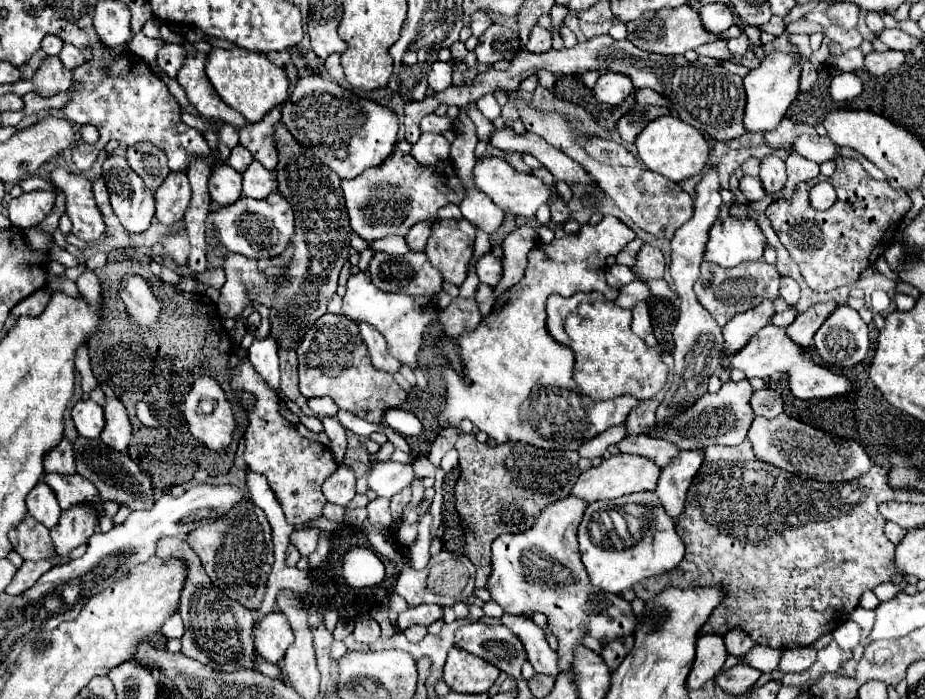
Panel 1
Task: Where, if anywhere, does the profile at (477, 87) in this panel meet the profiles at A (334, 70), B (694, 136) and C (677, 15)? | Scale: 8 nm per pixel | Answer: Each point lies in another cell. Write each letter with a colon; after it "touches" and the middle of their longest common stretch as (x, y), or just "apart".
A: apart
B: touches (691, 125)
C: touches (652, 51)

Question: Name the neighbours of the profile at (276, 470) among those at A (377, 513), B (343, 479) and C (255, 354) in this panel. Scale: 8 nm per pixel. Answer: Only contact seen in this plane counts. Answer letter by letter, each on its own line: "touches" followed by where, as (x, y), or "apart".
A: apart
B: touches (325, 480)
C: touches (258, 375)

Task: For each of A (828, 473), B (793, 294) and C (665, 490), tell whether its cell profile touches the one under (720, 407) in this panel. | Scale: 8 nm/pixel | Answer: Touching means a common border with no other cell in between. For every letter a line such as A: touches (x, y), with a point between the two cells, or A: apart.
A: touches (749, 427)
B: apart
C: touches (691, 449)

